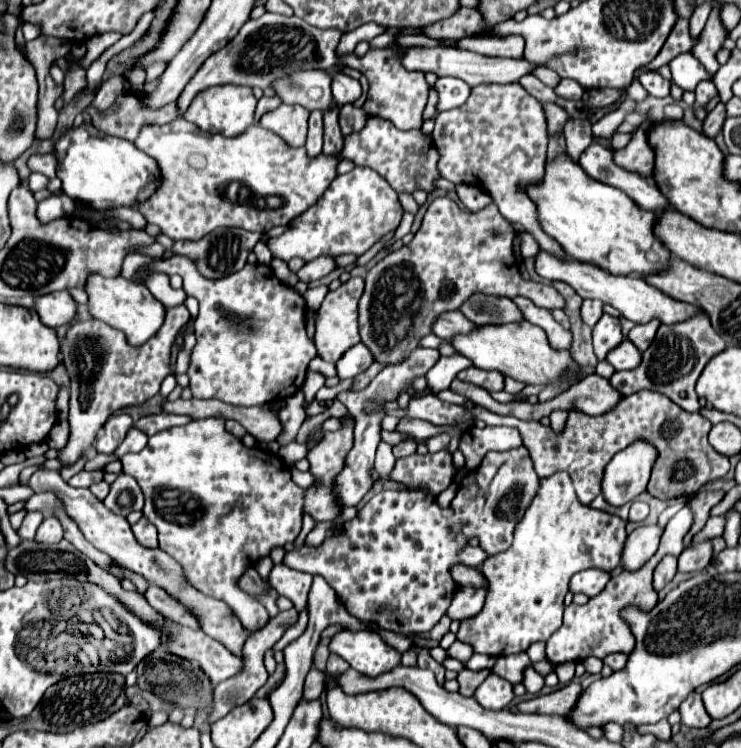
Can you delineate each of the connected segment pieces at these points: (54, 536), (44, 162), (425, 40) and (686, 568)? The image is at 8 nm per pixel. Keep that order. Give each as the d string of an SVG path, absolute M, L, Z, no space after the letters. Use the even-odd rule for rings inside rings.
M55 516L45 518L35 534L35 540L43 542L43 544L57 544L61 538L63 538L63 528Z
M49 152L49 154L45 154L45 156L31 156L31 158L29 158L29 168L31 168L33 172L45 174L47 178L53 178L53 176L55 176L55 170L57 170L55 154Z
M408 35L396 40L401 46L423 46L423 47L439 47L441 44L438 40L429 38L425 35Z
M703 540L699 544L693 544L691 548L683 550L679 556L679 572L701 572L713 558L713 546L711 540Z

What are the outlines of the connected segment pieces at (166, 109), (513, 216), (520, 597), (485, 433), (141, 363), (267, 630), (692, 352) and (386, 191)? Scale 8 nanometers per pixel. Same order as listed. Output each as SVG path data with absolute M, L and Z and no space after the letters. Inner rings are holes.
M129 90L121 96L117 96L117 104L119 110L103 116L95 106L87 108L87 114L91 116L91 122L97 130L111 134L111 136L121 136L125 140L135 140L135 134L139 132L139 126L143 126L143 122L171 122L175 120L177 114L177 102L169 102L157 110L149 110L149 108L141 108L143 102L143 94L137 94L135 90Z
M521 84L507 86L475 86L471 98L449 112L435 116L433 144L439 152L439 176L453 184L483 186L501 216L521 224L545 250L563 254L535 222L535 204L523 194L521 186L535 184L545 174L547 158L547 122L543 106L527 94Z
M559 472L559 474L553 474L553 478L543 478L541 490L535 496L535 502L527 508L523 522L519 522L519 526L515 528L515 540L511 548L483 562L481 570L489 580L485 606L475 618L463 620L459 624L457 640L471 644L473 652L487 654L493 658L527 652L527 648L533 642L547 640L561 626L561 618L563 618L561 612L565 608L563 598L567 594L571 576L587 568L615 570L617 564L621 562L625 538L627 538L627 532L625 532L625 522L621 518L615 518L601 510L593 510L577 500L569 474Z
M473 426L469 430L465 430L459 450L465 454L465 468L467 470L475 470L483 456L491 450L513 450L519 448L523 444L521 434L517 428L505 428L505 426L485 426L483 430Z
M181 306L165 308L165 322L159 332L141 346L131 346L123 332L107 326L99 320L75 322L69 326L65 340L61 342L61 360L69 374L71 402L69 402L69 424L71 438L69 444L61 450L63 466L69 466L85 454L97 436L97 430L105 424L105 420L119 408L143 404L153 398L161 382L173 374L171 370L171 346L179 328L189 320L189 310Z
M291 608L287 612L281 612L277 618L271 618L269 624L263 630L257 630L255 634L251 634L247 638L247 642L243 644L243 654L241 654L241 660L243 660L241 672L235 674L233 678L227 678L227 682L219 682L215 686L215 690L213 690L213 712L209 714L209 722L215 722L215 720L227 716L229 710L233 710L235 706L241 706L241 704L249 702L255 696L255 692L267 682L267 676L269 676L267 670L265 670L265 666L263 666L263 654L265 654L265 650L271 648L271 646L275 646L279 642L279 638L283 636L283 632L291 624L295 624L295 622L297 622L297 610Z
M699 310L697 314L693 314L691 318L687 318L683 322L677 322L677 324L671 324L671 326L661 324L661 328L657 330L655 340L643 352L643 362L635 370L615 372L609 378L609 384L617 392L621 392L623 396L635 394L643 388L655 390L655 392L661 392L661 394L669 396L683 410L699 412L701 404L699 404L699 398L695 394L695 382L701 376L707 362L715 354L719 354L721 350L725 350L725 340L719 334L715 334L715 330L711 328L707 312Z
M355 166L349 174L337 176L331 182L331 186L325 190L325 194L317 200L317 204L311 206L307 212L303 212L299 218L295 218L287 232L283 232L277 238L271 238L267 246L275 258L285 260L285 262L291 258L303 258L305 262L309 262L313 258L327 256L327 254L331 254L331 256L341 256L341 254L361 256L375 242L379 242L383 236L387 236L391 230L395 230L401 222L401 216L403 216L403 208L399 204L397 192L391 190L391 186L387 186L387 180L379 178L371 168Z

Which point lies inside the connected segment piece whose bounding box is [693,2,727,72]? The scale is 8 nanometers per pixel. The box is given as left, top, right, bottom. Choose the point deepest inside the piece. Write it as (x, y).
(712, 37)

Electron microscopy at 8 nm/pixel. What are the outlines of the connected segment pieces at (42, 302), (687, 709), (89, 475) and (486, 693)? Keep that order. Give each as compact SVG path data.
M59 290L59 292L51 292L35 298L33 308L45 326L57 328L71 322L71 318L75 316L77 304L67 290Z
M691 692L683 700L683 704L679 708L679 714L681 714L681 724L685 724L689 728L707 728L711 724L711 718L705 712L705 706L701 702L699 692Z
M83 470L83 472L75 474L75 476L69 480L69 484L71 484L73 488L89 488L93 482L99 482L99 480L103 480L103 474L101 474L99 470L91 470L91 472Z
M491 674L485 678L485 682L477 688L475 700L485 708L485 710L503 710L513 702L513 686L505 678Z

